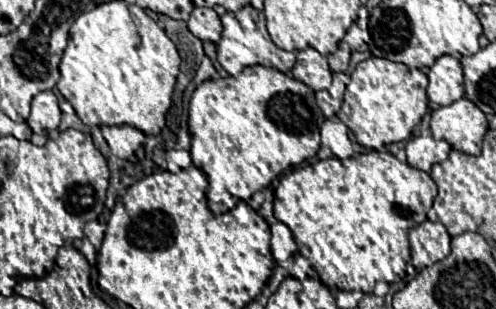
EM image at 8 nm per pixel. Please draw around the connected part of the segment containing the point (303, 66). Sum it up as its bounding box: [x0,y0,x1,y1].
[292,48,332,90]

